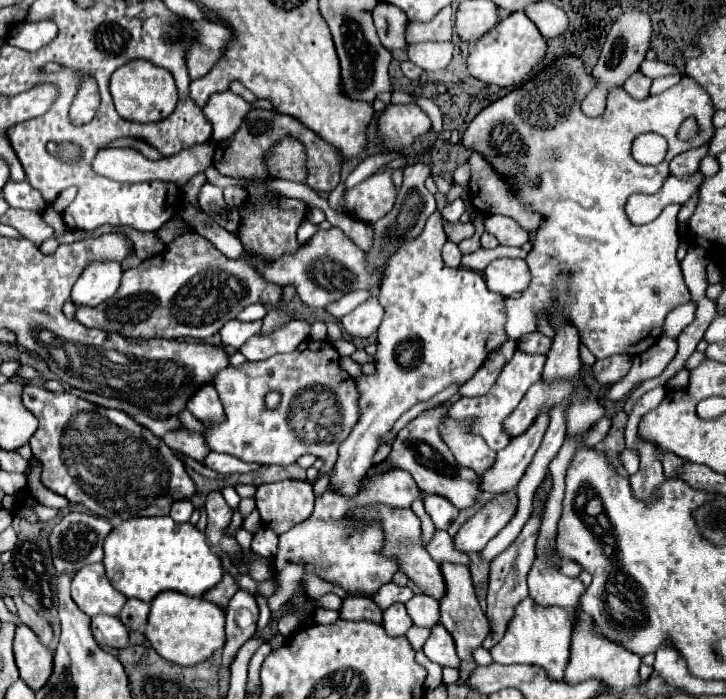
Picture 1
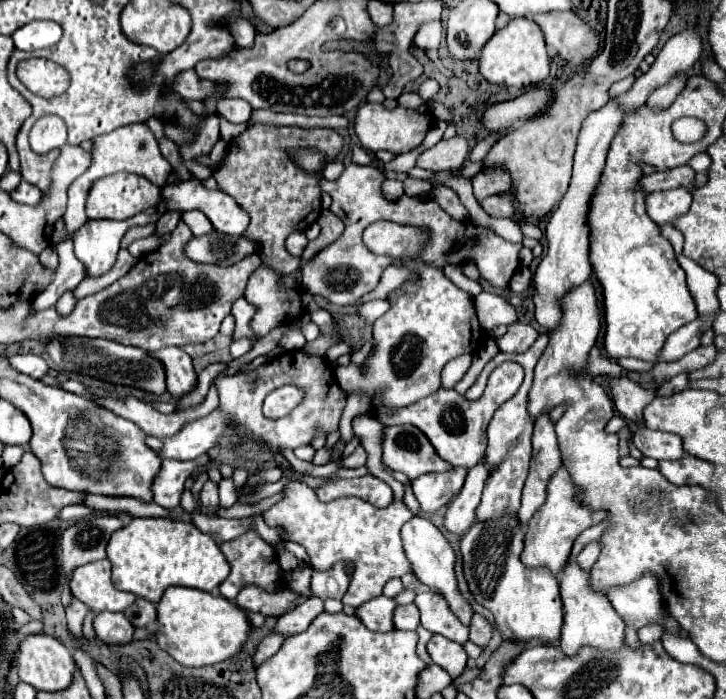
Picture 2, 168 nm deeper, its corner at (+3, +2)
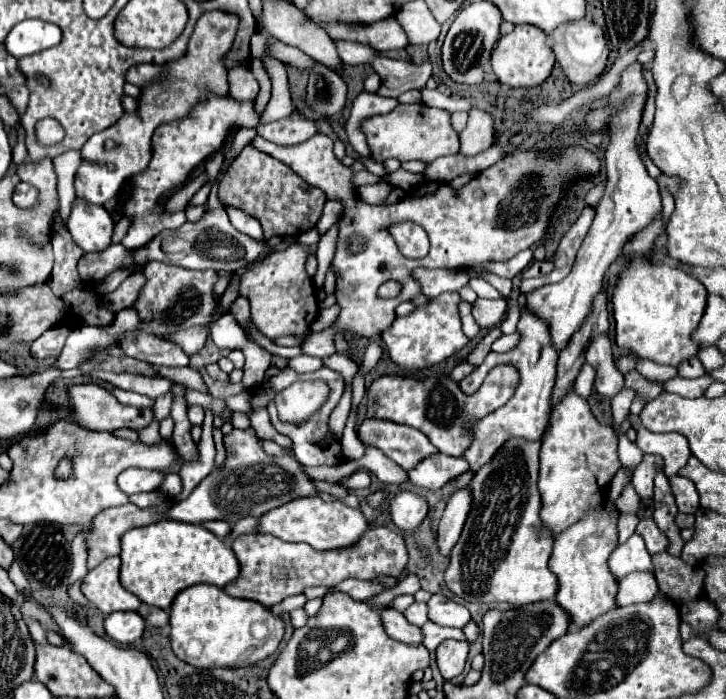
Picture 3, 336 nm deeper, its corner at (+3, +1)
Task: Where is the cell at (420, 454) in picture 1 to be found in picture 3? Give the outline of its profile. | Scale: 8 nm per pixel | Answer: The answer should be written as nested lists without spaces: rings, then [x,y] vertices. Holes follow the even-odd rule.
[[[365,419],[359,425],[359,437],[363,443],[381,449],[405,471],[415,467],[419,459],[435,453],[435,447],[427,443],[427,437],[421,431],[415,431],[407,425],[391,423],[387,419]]]

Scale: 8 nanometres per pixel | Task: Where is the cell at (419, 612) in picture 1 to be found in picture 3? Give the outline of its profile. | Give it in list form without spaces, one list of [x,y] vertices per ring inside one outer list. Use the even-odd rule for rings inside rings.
[[[433,595],[427,605],[429,605],[429,619],[437,625],[463,629],[471,621],[467,607],[455,603],[453,599],[447,599],[445,595]]]

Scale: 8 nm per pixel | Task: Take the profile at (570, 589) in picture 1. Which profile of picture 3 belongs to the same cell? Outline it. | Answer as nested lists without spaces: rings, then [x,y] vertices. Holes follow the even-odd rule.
[[[575,387],[567,391],[567,395],[553,407],[551,411],[551,421],[549,427],[543,435],[543,445],[541,445],[541,469],[539,469],[539,493],[543,499],[541,507],[541,519],[543,525],[551,527],[553,535],[563,531],[563,527],[577,523],[583,517],[583,511],[589,507],[599,507],[605,499],[605,489],[611,483],[613,475],[621,469],[619,457],[617,457],[617,435],[613,427],[601,425],[591,409],[587,399],[579,397],[575,393]]]

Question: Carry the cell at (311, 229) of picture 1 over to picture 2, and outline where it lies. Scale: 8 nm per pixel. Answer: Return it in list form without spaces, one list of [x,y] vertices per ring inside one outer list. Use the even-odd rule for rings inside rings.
[[[293,232],[289,238],[287,238],[287,250],[291,252],[291,254],[295,254],[295,256],[301,256],[303,254],[303,250],[307,248],[307,236],[305,236],[305,232]]]

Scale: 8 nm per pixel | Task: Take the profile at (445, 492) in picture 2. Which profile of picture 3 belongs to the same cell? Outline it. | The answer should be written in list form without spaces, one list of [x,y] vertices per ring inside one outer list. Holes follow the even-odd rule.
[[[433,453],[421,459],[413,469],[409,469],[407,475],[415,485],[423,489],[441,489],[449,479],[453,479],[459,473],[465,473],[467,469],[469,463],[461,457]]]

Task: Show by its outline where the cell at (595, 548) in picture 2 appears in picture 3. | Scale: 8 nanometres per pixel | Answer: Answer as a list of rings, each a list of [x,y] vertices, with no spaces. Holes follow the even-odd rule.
[[[621,513],[617,523],[618,544],[625,543],[635,532],[639,518],[635,513]]]

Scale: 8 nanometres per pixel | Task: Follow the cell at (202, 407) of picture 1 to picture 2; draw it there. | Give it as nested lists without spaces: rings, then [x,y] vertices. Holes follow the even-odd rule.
[[[167,348],[151,354],[167,366],[167,392],[181,400],[197,388],[197,372],[193,368],[191,356],[181,348]]]

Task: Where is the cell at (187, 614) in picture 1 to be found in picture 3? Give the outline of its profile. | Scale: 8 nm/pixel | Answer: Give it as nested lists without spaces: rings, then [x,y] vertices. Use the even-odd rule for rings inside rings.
[[[191,585],[171,605],[171,647],[179,659],[197,667],[249,667],[273,655],[285,635],[285,623],[251,599],[229,597],[215,585]]]

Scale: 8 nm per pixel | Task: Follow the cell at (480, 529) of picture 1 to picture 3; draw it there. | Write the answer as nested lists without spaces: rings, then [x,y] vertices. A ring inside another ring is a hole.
[[[529,307],[525,309],[525,313],[521,313],[521,319],[517,323],[517,333],[519,333],[519,343],[515,345],[515,349],[511,349],[507,353],[493,353],[491,351],[485,357],[485,361],[459,383],[460,389],[465,394],[473,394],[481,386],[489,371],[501,363],[513,365],[521,375],[521,381],[517,385],[513,397],[503,407],[495,409],[487,417],[481,417],[471,423],[473,441],[463,451],[463,459],[471,465],[473,471],[479,471],[479,467],[483,463],[487,463],[487,459],[491,459],[491,455],[495,455],[495,451],[511,435],[519,435],[525,439],[541,439],[541,435],[549,423],[551,395],[553,395],[553,385],[555,385],[555,375],[557,375],[555,367],[557,367],[557,359],[559,359],[559,349],[551,341],[551,333],[549,333],[547,323],[537,313],[533,313]]]

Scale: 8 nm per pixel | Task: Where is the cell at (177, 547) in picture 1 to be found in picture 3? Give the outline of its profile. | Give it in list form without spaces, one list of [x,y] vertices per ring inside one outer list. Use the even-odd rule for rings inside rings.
[[[159,521],[131,529],[121,543],[121,585],[143,603],[169,609],[175,595],[185,587],[209,583],[225,587],[239,577],[239,561],[233,549],[203,525],[181,521]]]

